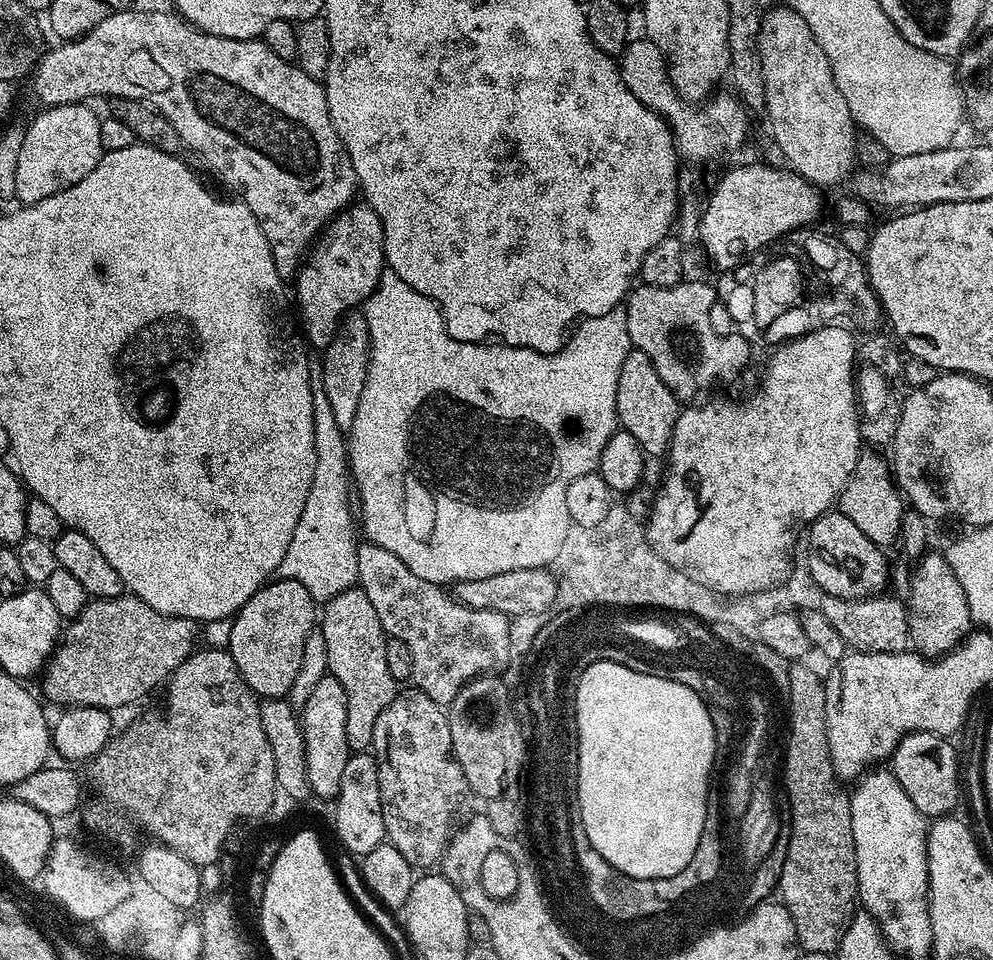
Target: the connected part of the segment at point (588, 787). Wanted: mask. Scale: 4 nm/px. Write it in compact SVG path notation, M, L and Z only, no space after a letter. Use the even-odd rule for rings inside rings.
M599 663L590 666L589 672L580 680L575 694L575 733L581 740L581 820L590 849L594 850L609 866L614 866L626 877L640 880L664 879L682 870L695 854L700 844L700 832L703 830L706 803L706 781L710 775L710 765L716 748L714 713L706 701L688 686L670 678L651 676L648 673L636 673L626 666Z

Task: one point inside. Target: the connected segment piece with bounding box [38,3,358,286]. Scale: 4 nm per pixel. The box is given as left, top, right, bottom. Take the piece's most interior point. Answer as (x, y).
(253, 117)

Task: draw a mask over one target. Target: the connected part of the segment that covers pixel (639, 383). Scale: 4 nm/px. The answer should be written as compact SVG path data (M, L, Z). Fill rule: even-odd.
M630 346L626 354L622 354L616 387L616 423L638 441L644 453L667 453L678 407L676 396L677 389L670 387L666 378L662 378L662 373L658 371L658 366L654 366L646 350Z

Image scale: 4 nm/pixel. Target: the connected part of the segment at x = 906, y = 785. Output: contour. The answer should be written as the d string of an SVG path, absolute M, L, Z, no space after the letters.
M929 732L914 734L902 742L896 759L892 761L890 768L894 773L897 786L918 806L918 810L924 819L929 822L945 819L948 812L956 803L962 800L962 760L956 757L956 748L951 739L935 736Z

